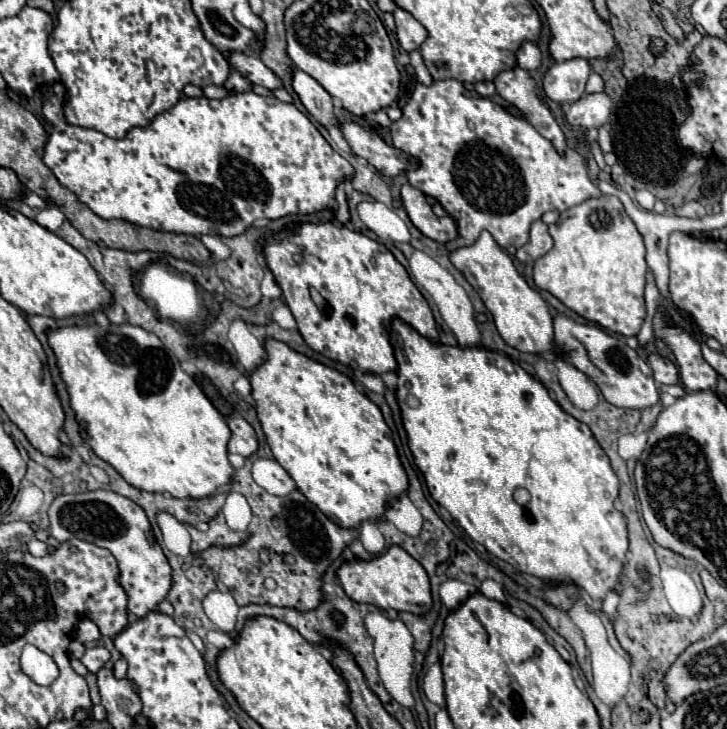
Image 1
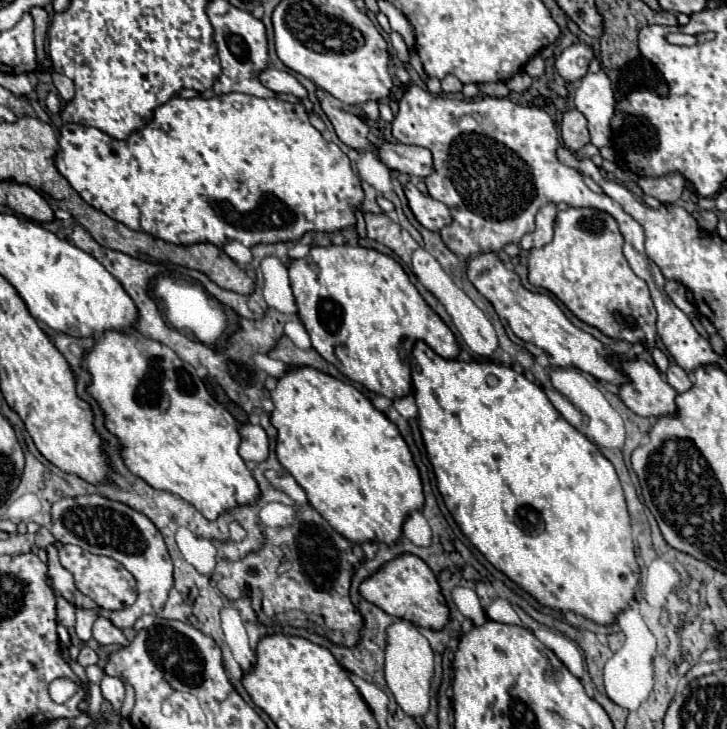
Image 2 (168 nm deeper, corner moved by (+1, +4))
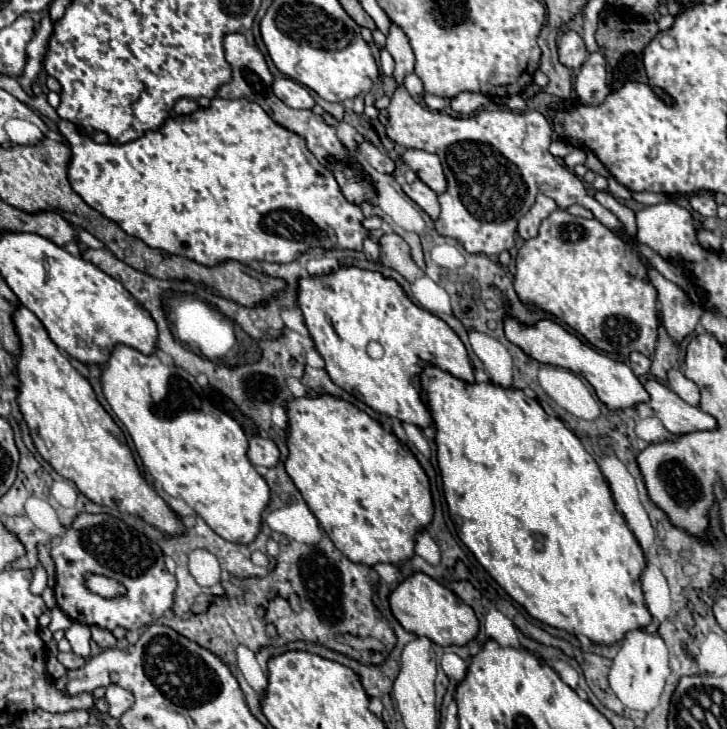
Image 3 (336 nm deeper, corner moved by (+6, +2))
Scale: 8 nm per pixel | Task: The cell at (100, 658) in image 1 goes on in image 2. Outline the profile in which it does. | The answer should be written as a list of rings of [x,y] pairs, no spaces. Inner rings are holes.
[[[82,647],[80,649],[80,655],[78,655],[78,659],[76,659],[82,667],[88,667],[88,665],[94,665],[96,661],[98,661],[98,655],[96,655],[96,651],[92,651],[90,647]]]

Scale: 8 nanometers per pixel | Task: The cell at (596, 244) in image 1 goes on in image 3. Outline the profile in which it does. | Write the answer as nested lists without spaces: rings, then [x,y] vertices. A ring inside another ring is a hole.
[[[563,209],[553,211],[553,213],[541,223],[539,235],[537,235],[535,239],[525,241],[525,245],[523,245],[523,247],[519,249],[519,253],[517,253],[515,291],[517,291],[517,295],[519,295],[523,301],[535,303],[535,305],[539,305],[543,311],[553,313],[557,319],[561,319],[563,323],[567,323],[569,327],[573,327],[573,329],[575,329],[577,333],[581,333],[593,347],[597,347],[597,349],[601,349],[601,351],[615,353],[615,355],[621,355],[621,357],[627,357],[631,351],[639,351],[639,353],[643,353],[645,357],[651,357],[651,355],[655,353],[655,345],[657,345],[657,293],[655,293],[653,285],[651,285],[649,279],[647,279],[645,265],[643,265],[643,261],[639,259],[639,255],[637,255],[635,249],[631,249],[627,243],[623,243],[613,231],[609,231],[609,229],[607,229],[601,221],[597,221],[597,219],[573,217],[573,215],[565,213]]]

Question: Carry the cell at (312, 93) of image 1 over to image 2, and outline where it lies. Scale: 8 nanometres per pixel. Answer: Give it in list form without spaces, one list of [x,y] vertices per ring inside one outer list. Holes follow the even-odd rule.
[[[318,89],[318,99],[320,99],[320,105],[322,105],[324,113],[332,121],[332,125],[336,129],[336,135],[340,137],[340,141],[344,145],[348,145],[352,149],[364,149],[364,151],[376,153],[376,145],[368,139],[370,129],[364,121],[360,121],[356,115],[350,115],[346,111],[338,109],[334,105],[334,101],[330,99],[330,95],[320,91],[320,89]]]

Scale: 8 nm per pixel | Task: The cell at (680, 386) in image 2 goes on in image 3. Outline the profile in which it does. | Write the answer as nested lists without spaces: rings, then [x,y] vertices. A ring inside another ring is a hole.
[[[669,369],[667,371],[667,385],[683,399],[683,401],[687,401],[689,405],[699,405],[699,387],[693,383],[693,381],[689,381],[681,371],[677,371],[677,369]]]

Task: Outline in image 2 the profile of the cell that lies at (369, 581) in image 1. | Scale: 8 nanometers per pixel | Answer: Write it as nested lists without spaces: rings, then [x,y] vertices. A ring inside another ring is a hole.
[[[400,555],[394,561],[386,563],[378,573],[360,585],[360,593],[364,599],[384,609],[388,615],[410,621],[418,627],[440,631],[450,619],[450,607],[446,605],[434,573],[416,555]]]

